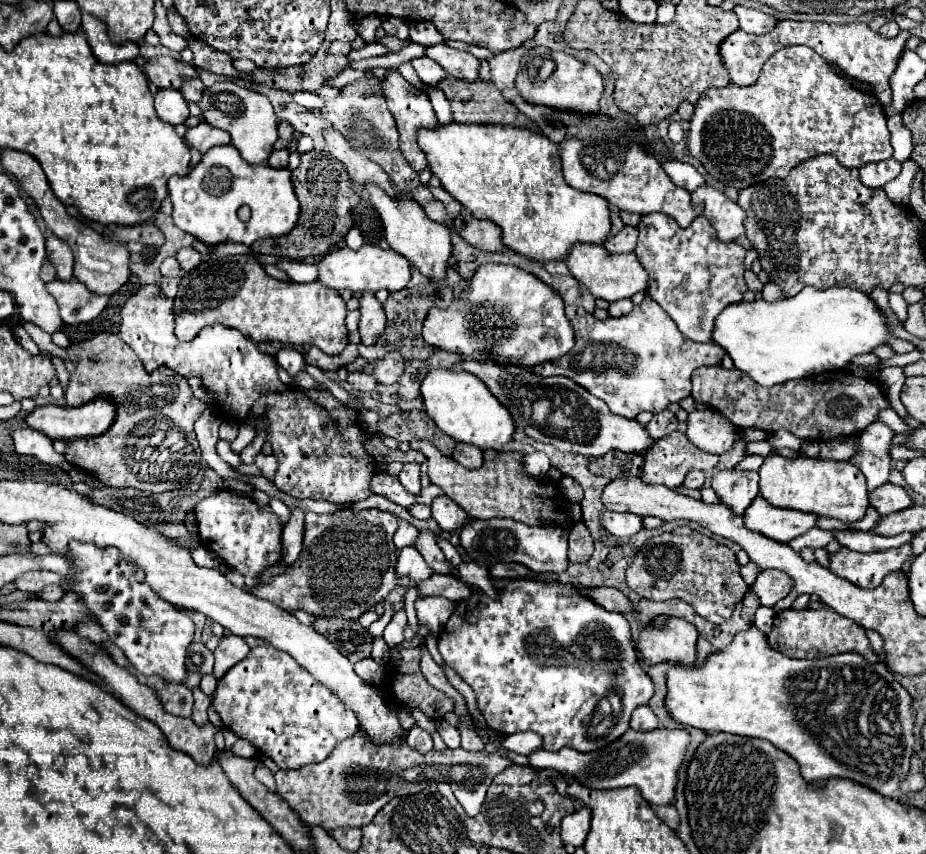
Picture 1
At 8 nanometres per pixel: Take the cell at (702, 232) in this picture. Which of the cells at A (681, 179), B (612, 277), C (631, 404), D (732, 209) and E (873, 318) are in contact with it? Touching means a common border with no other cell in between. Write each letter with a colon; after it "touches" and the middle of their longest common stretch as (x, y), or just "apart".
A: apart
B: touches (643, 269)
C: touches (675, 322)
D: touches (716, 231)
E: touches (719, 314)

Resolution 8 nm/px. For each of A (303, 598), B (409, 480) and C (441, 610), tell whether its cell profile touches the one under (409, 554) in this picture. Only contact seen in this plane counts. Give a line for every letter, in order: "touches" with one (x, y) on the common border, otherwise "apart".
A: touches (396, 562)
B: apart
C: apart

